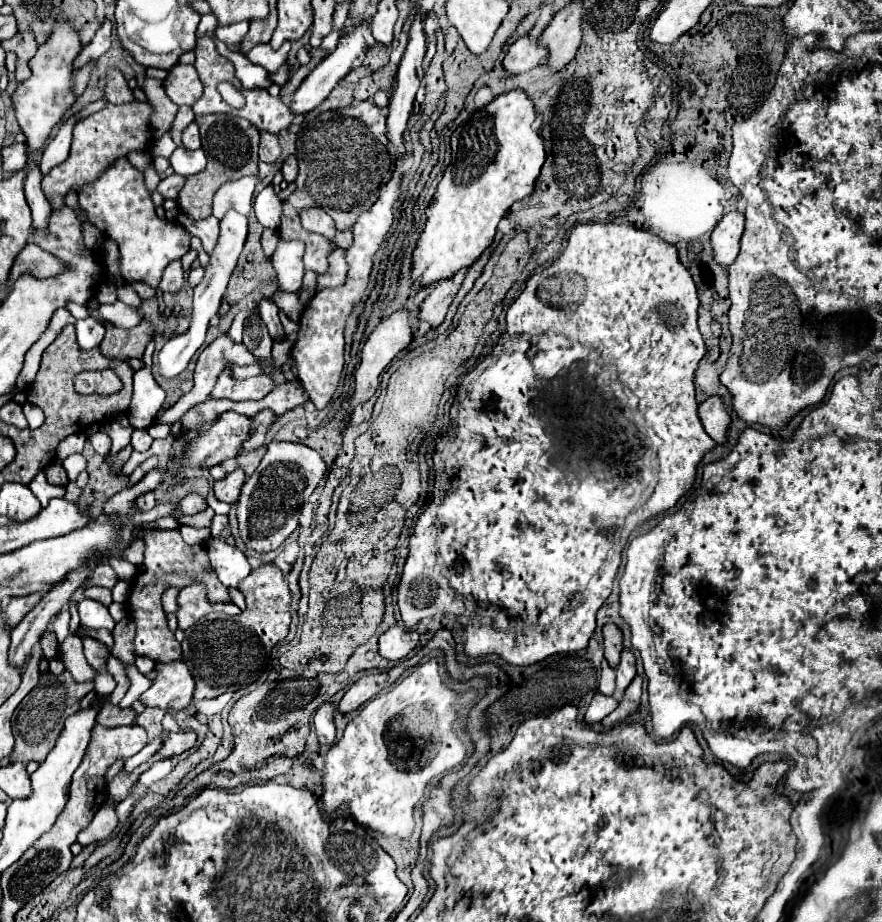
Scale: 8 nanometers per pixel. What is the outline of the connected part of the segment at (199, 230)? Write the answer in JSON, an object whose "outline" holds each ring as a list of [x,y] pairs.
{"outline":[[[184,217],[184,221],[188,223],[186,229],[188,229],[192,235],[200,237],[204,251],[206,251],[208,255],[212,255],[212,251],[214,251],[214,247],[216,247],[216,241],[218,241],[218,219],[216,219],[216,217],[208,217],[208,219],[204,219],[204,221],[188,221],[188,219]]]}

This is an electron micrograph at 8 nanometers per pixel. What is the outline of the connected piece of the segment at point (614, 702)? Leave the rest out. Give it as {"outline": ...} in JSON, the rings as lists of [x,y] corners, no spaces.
{"outline":[[[596,693],[588,711],[586,711],[586,723],[588,725],[594,725],[594,723],[600,723],[606,715],[610,715],[614,709],[618,707],[618,699],[616,697],[606,697],[606,695],[600,695]]]}

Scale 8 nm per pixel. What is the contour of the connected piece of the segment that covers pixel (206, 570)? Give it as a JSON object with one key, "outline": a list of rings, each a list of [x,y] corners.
{"outline":[[[150,529],[144,533],[144,573],[130,583],[130,595],[126,599],[126,609],[136,623],[136,637],[134,647],[136,655],[150,657],[160,663],[168,663],[180,659],[180,643],[174,639],[174,633],[168,629],[166,615],[162,611],[162,593],[170,587],[184,589],[192,583],[202,583],[206,587],[208,603],[232,603],[230,591],[218,581],[216,571],[210,565],[206,547],[200,545],[186,545],[180,531],[164,531],[164,529]]]}

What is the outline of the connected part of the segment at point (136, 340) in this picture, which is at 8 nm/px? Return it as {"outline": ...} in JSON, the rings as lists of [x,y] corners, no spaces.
{"outline":[[[142,321],[134,329],[122,329],[112,323],[106,323],[106,337],[100,345],[100,351],[108,355],[110,359],[128,359],[128,357],[142,357],[150,337],[154,335],[154,329],[148,321]]]}

